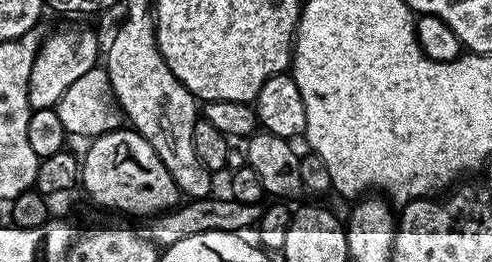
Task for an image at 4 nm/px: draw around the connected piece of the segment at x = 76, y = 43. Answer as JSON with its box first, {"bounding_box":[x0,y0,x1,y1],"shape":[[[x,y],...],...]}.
{"bounding_box":[27,25,101,109],"shape":[[[67,25],[55,34],[44,36],[39,54],[33,59],[33,71],[29,71],[29,91],[27,98],[32,109],[56,108],[73,83],[85,75],[85,71],[96,68],[101,61],[101,41],[91,29],[82,29],[79,25]]]}

